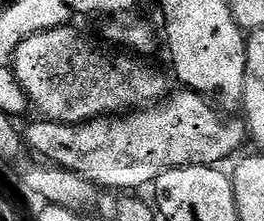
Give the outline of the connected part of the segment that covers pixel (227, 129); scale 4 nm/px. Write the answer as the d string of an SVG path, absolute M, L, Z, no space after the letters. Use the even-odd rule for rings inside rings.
M178 88L169 96L121 116L94 118L91 122L51 122L37 120L24 130L24 142L35 150L39 159L55 166L63 166L80 177L93 182L95 187L106 190L138 192L141 186L149 187L161 174L175 166L218 166L230 158L242 145L247 145L248 135L241 121L229 122L207 99L194 90Z

